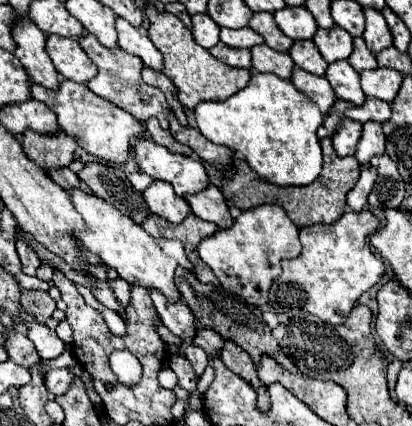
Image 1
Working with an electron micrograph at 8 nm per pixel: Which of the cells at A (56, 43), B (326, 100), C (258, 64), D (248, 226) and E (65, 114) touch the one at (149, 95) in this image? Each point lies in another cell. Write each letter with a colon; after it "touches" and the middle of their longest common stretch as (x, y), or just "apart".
A: touches (89, 59)
B: apart
C: apart
D: apart
E: touches (113, 103)

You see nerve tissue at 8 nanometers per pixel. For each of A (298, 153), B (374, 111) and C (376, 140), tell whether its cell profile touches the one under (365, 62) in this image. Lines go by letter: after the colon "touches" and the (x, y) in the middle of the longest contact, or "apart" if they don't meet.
A: apart
B: apart
C: apart

